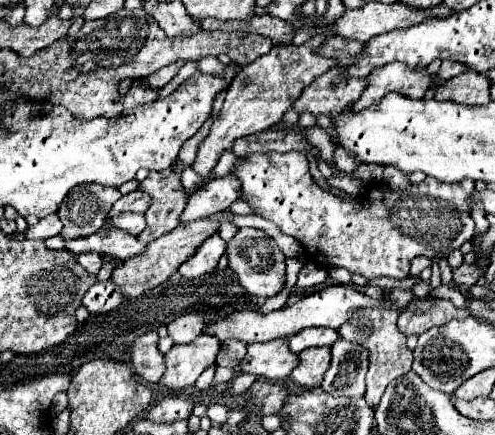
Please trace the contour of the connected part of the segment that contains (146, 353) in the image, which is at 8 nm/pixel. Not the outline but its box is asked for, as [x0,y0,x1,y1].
[131,331,165,383]

